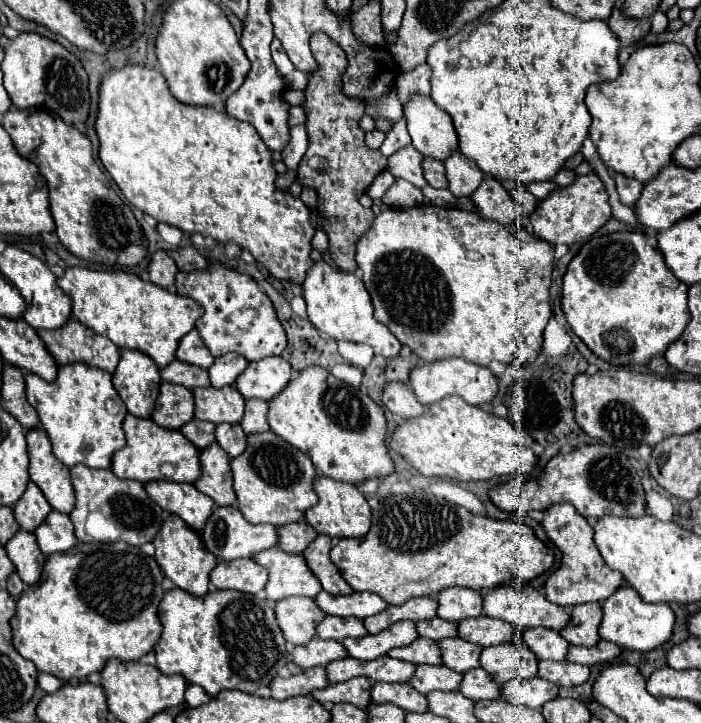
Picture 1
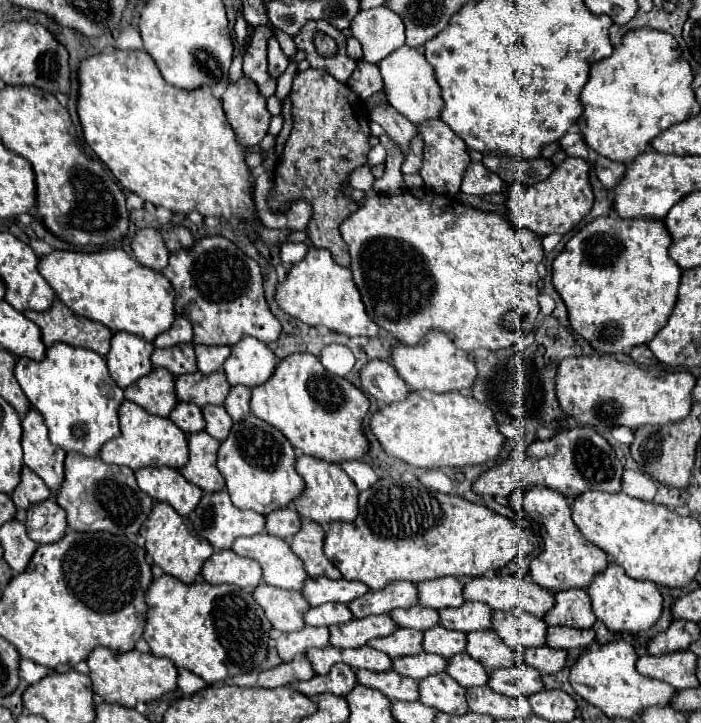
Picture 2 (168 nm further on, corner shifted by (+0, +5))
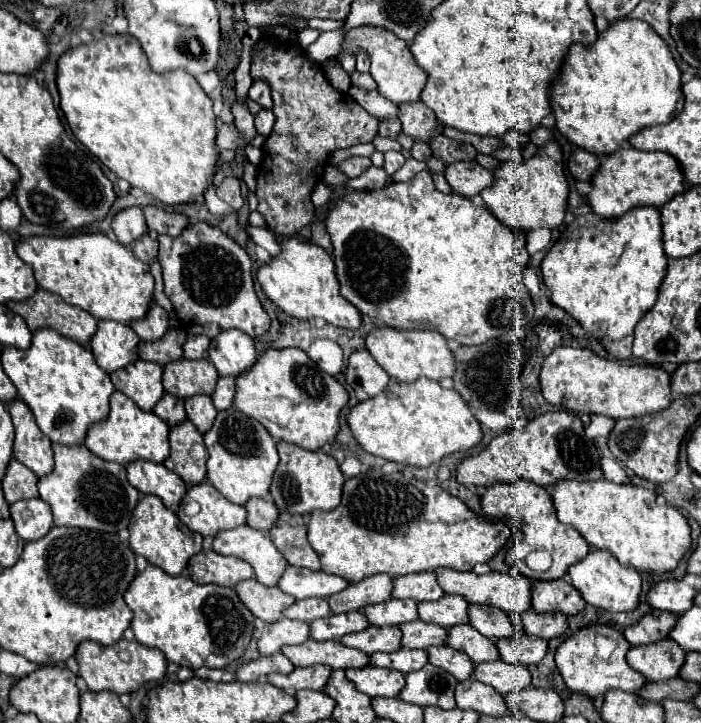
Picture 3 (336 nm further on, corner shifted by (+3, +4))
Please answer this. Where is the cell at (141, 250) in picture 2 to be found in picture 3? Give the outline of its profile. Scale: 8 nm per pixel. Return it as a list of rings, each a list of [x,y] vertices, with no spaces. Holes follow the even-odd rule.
[[[127,207],[119,211],[113,217],[111,229],[121,245],[131,245],[133,239],[139,239],[139,235],[147,233],[147,225],[145,225],[141,207]]]

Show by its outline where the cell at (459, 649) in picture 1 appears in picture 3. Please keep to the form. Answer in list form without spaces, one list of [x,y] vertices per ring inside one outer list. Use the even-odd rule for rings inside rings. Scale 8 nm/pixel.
[[[421,619],[401,623],[399,625],[403,637],[401,637],[401,647],[407,649],[425,649],[431,645],[443,645],[447,631],[435,623],[425,623]]]

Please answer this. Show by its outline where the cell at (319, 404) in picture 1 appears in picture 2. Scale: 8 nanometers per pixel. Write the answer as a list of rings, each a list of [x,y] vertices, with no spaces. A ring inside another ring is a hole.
[[[290,354],[280,360],[274,378],[268,384],[252,388],[250,408],[254,416],[278,428],[306,456],[342,464],[362,460],[370,450],[362,428],[370,400],[352,382],[328,372],[312,354]]]

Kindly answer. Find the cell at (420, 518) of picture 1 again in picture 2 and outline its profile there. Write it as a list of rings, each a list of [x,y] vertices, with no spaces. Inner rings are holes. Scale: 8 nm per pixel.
[[[380,478],[372,488],[360,492],[360,514],[354,522],[332,522],[328,526],[324,554],[334,566],[338,566],[346,580],[364,582],[370,590],[384,590],[388,584],[398,580],[420,584],[442,576],[478,578],[486,572],[496,572],[508,566],[516,556],[536,554],[536,546],[530,544],[530,531],[530,522],[525,518],[517,522],[504,518],[486,506],[472,504],[460,496],[430,490],[416,478],[410,482],[402,478]]]

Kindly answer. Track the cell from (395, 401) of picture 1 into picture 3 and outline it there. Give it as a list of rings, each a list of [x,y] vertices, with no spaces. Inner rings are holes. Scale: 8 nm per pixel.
[[[367,349],[355,351],[349,357],[349,363],[345,369],[345,381],[353,389],[361,387],[369,397],[375,397],[387,387],[389,379],[391,377],[375,363],[375,359],[371,359]]]

